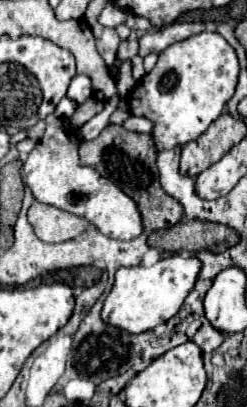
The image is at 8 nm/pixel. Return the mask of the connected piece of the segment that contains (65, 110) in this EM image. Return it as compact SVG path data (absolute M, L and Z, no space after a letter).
M65 98L65 100L61 100L61 104L57 106L57 112L55 112L55 114L57 114L59 118L63 118L63 120L69 120L69 118L73 116L73 112L77 110L77 106L79 106L79 104L77 104L75 100Z

